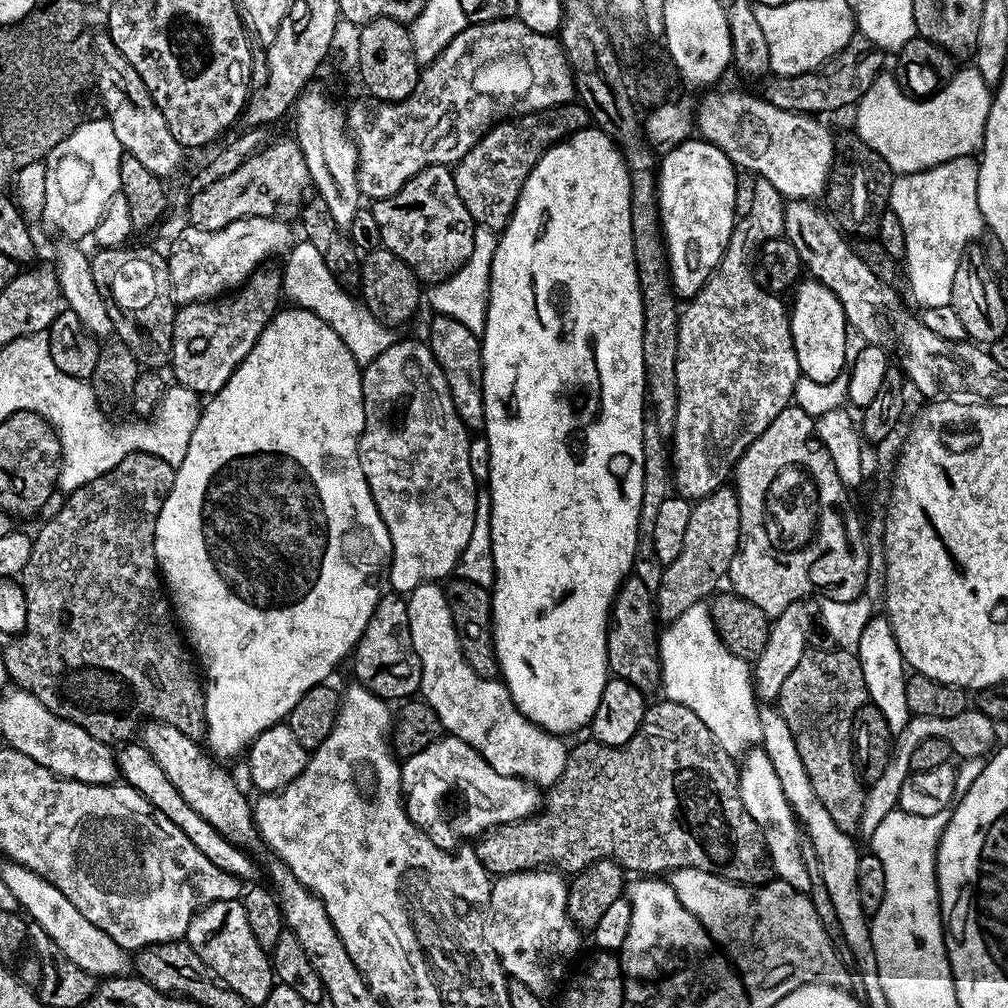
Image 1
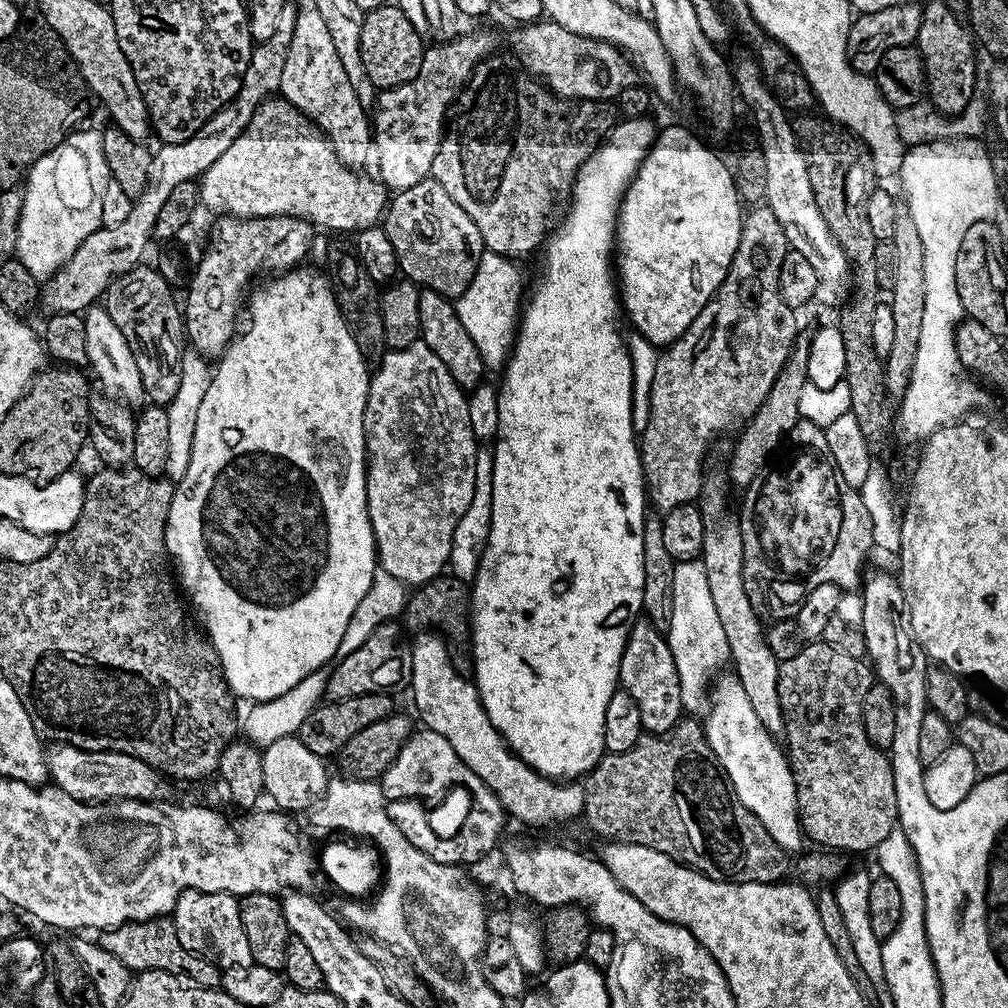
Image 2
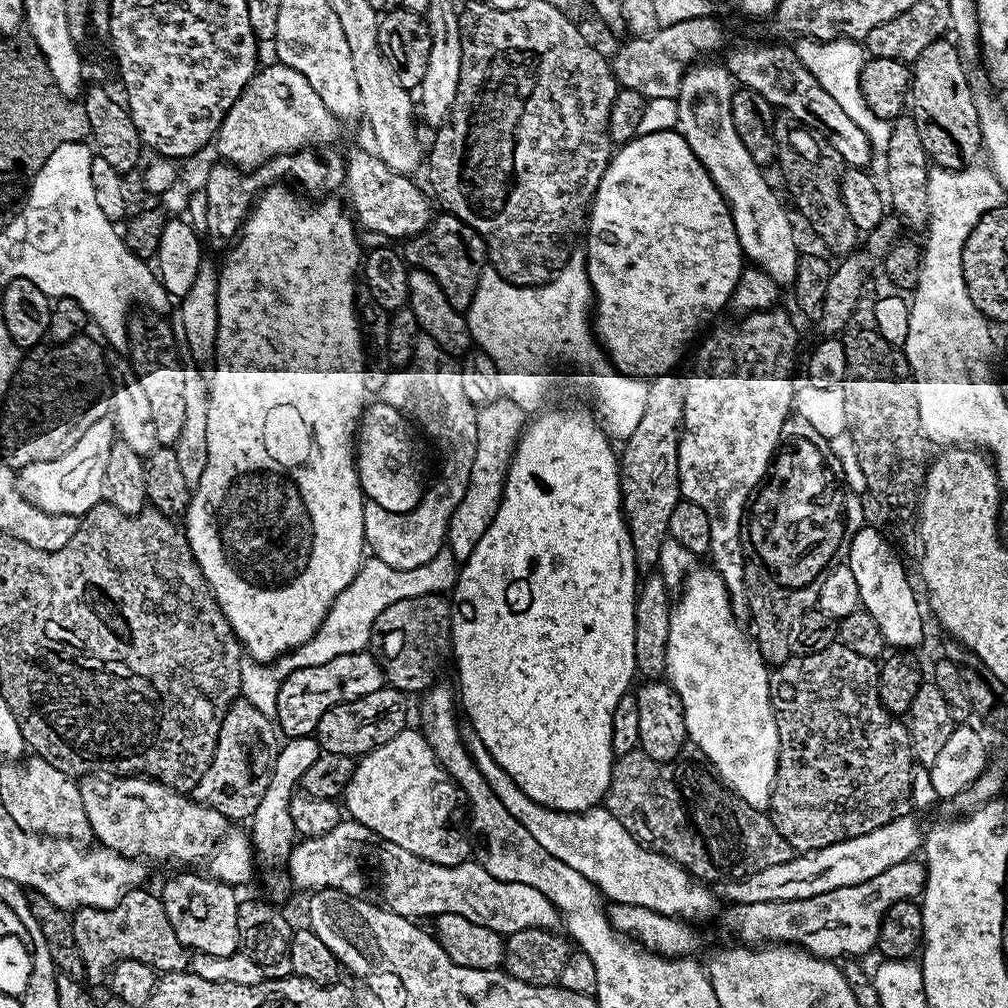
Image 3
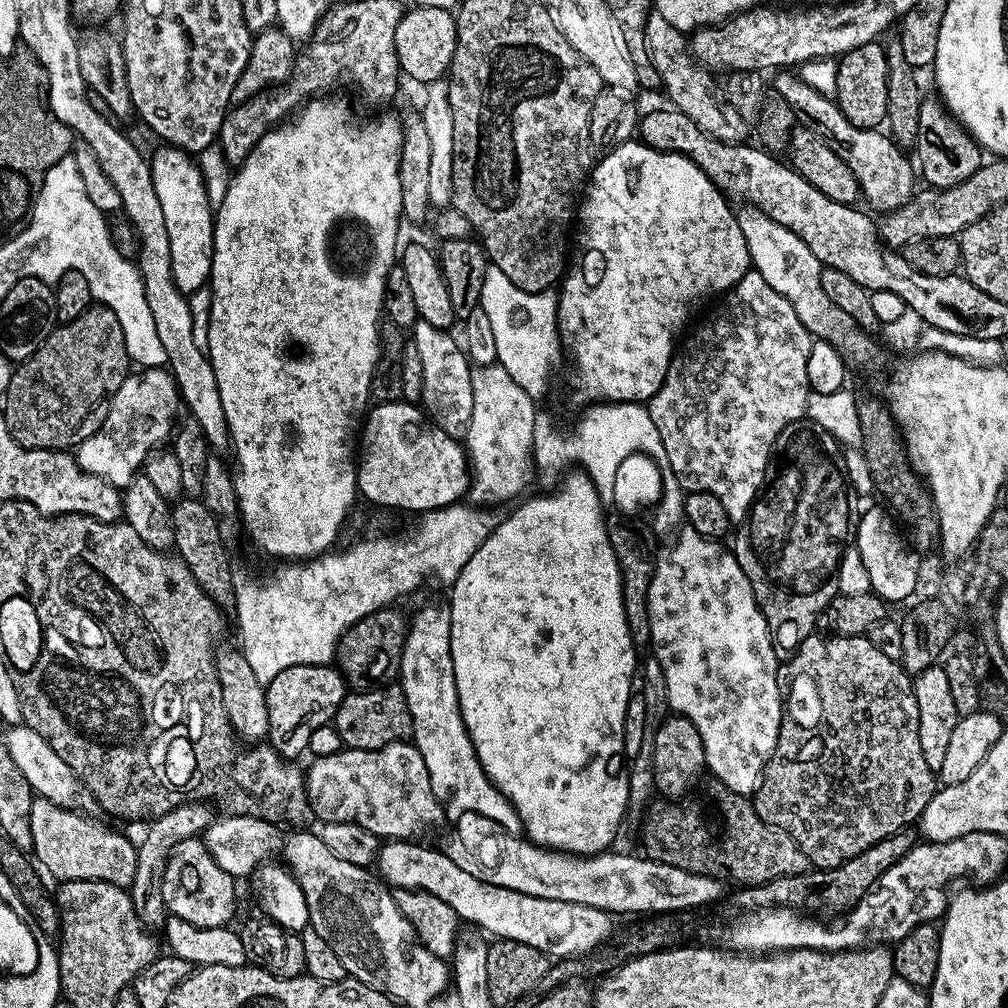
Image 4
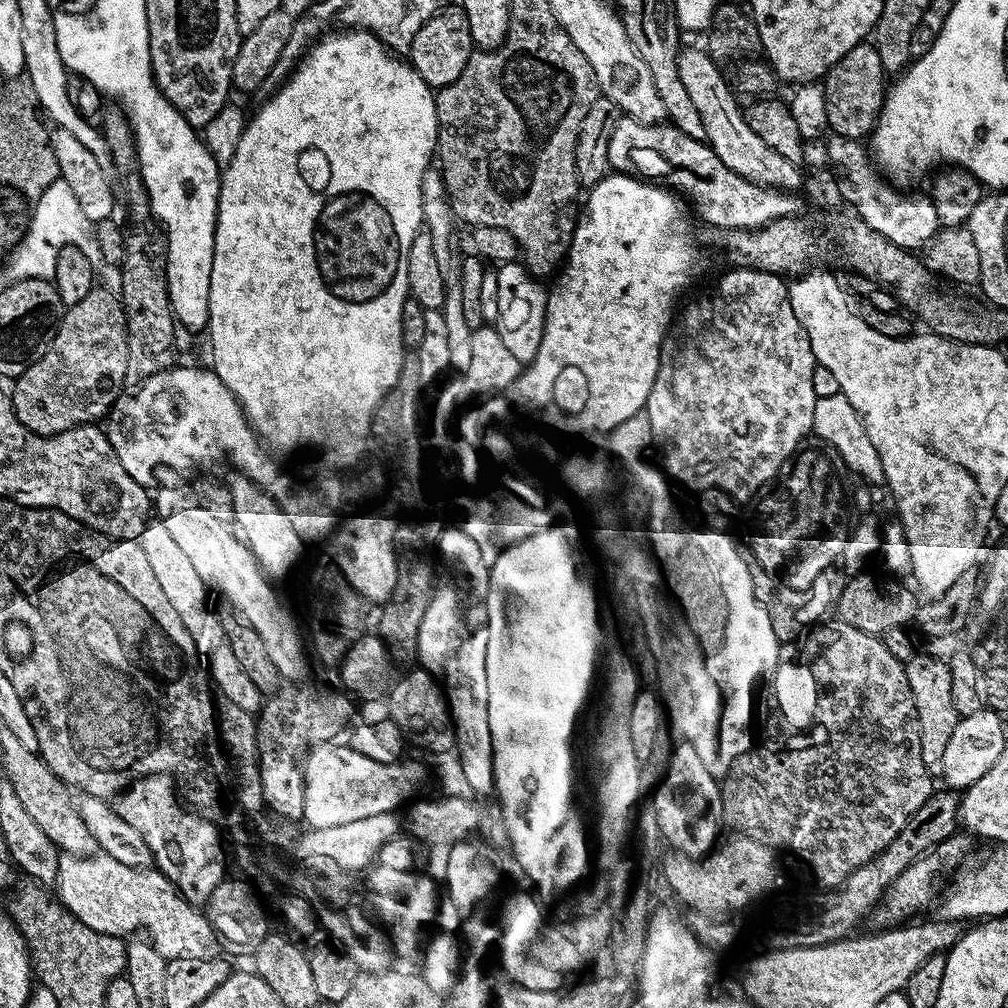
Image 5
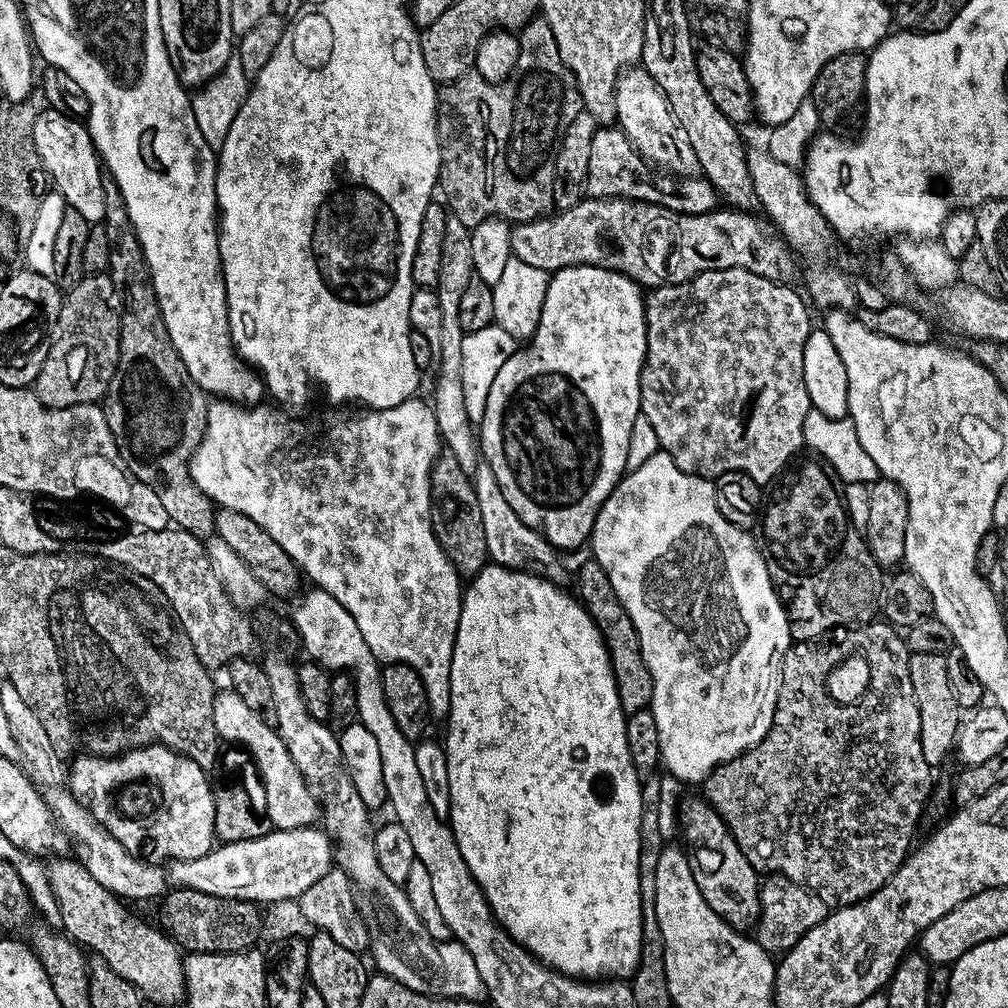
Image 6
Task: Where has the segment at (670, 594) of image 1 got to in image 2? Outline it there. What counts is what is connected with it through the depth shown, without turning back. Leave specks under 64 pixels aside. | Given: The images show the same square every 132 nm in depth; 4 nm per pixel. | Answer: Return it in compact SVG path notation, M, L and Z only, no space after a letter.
M797 343L792 350L792 355L782 366L778 378L774 378L774 386L770 386L770 394L764 399L764 404L751 413L752 421L741 430L740 437L732 448L732 457L728 460L728 472L726 471L727 479L733 485L736 483L740 490L747 489L749 482L764 469L776 449L784 443L784 437L788 435L788 431L794 427L797 420L801 419L800 399L802 390L808 384L807 361L807 343Z

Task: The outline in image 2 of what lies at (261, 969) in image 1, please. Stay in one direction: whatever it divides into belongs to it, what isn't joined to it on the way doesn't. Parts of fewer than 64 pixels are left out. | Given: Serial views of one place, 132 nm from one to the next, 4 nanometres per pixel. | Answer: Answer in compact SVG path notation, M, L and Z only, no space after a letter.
M191 888L180 895L170 919L176 927L178 942L182 942L188 952L210 961L221 970L252 967L250 942L246 942L246 934L242 930L240 902L237 897L230 893L199 892Z

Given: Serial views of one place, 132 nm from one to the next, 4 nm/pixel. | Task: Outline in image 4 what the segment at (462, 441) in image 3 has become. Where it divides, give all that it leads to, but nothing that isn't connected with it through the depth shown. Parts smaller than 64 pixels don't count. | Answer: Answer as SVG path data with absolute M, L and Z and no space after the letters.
M417 319L410 329L410 343L417 347L422 360L422 408L429 420L436 424L446 434L457 438L463 437L470 426L470 414L474 414L474 390L472 389L473 365L465 355L459 339L452 337L451 331L430 326L430 322Z

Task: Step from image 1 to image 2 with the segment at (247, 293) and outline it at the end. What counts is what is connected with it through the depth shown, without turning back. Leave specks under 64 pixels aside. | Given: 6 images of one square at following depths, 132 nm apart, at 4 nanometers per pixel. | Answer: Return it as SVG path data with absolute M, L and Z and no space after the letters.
M221 215L220 220L216 224L216 229L212 232L212 241L208 244L208 249L204 252L204 257L196 264L196 273L191 273L190 279L187 281L186 289L188 288L188 293L185 294L184 300L182 296L182 332L186 337L188 335L188 340L190 343L191 351L199 352L201 356L205 358L219 358L224 355L225 348L232 343L234 339L234 333L237 331L236 328L236 315L241 315L242 305L246 300L246 293L249 291L252 279L255 278L259 272L268 272L264 274L282 274L287 270L292 270L297 267L296 264L304 255L308 252L308 247L312 244L312 232L314 232L313 225L307 220L300 220L296 216L225 216Z

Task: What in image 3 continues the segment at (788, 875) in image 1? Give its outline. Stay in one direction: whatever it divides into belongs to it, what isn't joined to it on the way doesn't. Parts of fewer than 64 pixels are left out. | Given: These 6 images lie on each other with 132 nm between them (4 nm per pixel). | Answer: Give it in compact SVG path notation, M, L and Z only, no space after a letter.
M696 566L685 577L674 603L671 605L670 634L666 638L667 683L678 694L684 707L688 739L713 764L715 775L740 799L752 808L767 809L772 802L772 787L776 781L776 767L780 743L776 715L768 689L769 665L760 656L760 650L740 629L732 598L720 575L711 566Z

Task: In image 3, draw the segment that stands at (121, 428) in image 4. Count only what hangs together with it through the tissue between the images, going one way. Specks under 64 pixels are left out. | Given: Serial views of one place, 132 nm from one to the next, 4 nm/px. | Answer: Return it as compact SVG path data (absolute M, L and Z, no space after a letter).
M103 416L66 452L50 462L34 462L17 471L16 485L24 498L46 513L77 518L103 499L107 459L118 433L113 417Z

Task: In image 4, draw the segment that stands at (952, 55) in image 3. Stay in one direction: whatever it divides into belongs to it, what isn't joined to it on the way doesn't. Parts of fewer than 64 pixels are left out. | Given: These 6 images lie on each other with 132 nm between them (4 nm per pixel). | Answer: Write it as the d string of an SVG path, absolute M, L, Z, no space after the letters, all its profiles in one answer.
M936 98L925 99L921 103L914 143L916 143L915 163L918 165L918 176L929 188L958 186L963 180L970 178L970 174L977 172L982 163L980 145L972 139L964 129L964 125L949 114L943 103Z

